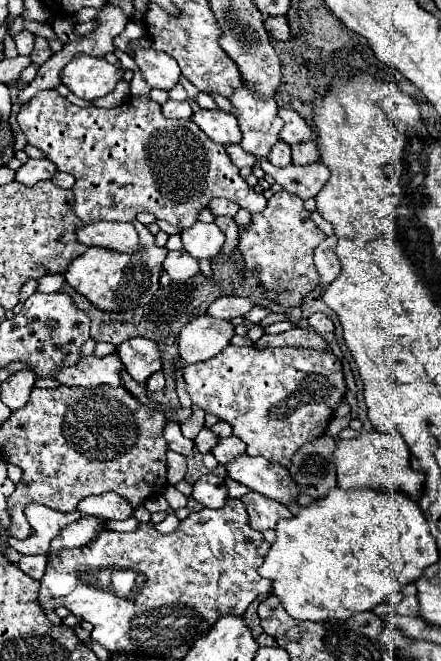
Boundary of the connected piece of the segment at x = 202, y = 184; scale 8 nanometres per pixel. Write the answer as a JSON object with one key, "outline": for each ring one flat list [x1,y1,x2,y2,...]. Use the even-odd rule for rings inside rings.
{"outline":[[43,90,27,104,21,106,17,116,19,126,29,144,37,146,45,158,55,162,57,170,75,176,75,202,73,212,77,218,87,222,117,220,133,222,137,212,151,212,155,218,185,230,197,222,199,212,211,202,211,198,223,196,231,202,247,208,251,214,265,210,267,198,255,192,241,176,239,168,229,160,225,146,215,144,193,120,169,120,163,116,161,106,149,96,129,98,117,108,79,108,63,98,57,90],[207,154,209,154,209,198,207,198]]}

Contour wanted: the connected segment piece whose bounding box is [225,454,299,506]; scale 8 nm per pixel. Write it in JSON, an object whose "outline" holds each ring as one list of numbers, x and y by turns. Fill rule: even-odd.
{"outline":[[243,454,239,458,235,458,235,462,227,464,227,474,245,484,247,488,273,498,285,506,291,506,295,496,299,496,299,488,295,486,295,482,289,478,287,468,269,462,263,456,249,456]]}

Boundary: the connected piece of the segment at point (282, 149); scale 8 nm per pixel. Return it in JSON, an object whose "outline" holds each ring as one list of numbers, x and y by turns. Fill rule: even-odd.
{"outline":[[279,140,275,146,273,146,273,150,271,150,271,154,269,154,269,162,271,164,275,164,275,166,289,166,291,164,291,146,287,144,287,142,283,142,283,140]]}

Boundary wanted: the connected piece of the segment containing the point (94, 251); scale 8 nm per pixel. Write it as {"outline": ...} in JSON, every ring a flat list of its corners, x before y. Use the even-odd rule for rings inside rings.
{"outline":[[133,222,137,234,139,234,139,244,141,250,135,254,119,254,115,250,107,250,101,246,91,246,87,248,85,254,75,258,65,272,65,280,69,286,73,286,79,294,87,296,97,308,101,310,131,310,137,304,147,304,155,290,159,288,159,278,165,272,163,262,167,258,167,248,155,246,155,236,141,224]]}

